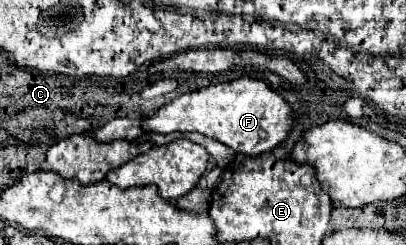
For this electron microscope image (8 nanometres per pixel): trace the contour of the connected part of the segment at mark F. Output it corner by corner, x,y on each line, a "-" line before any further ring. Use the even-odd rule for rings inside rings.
239,77
235,81
217,83
199,91
183,93
171,103
159,107
153,117
143,119
141,129
145,133
173,133
173,131
197,131
205,137
213,137
219,143
231,147
235,153
259,155
275,149
291,129
291,107
281,95
269,89
263,81
253,77

